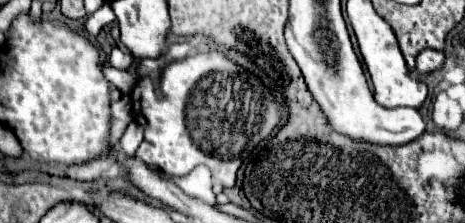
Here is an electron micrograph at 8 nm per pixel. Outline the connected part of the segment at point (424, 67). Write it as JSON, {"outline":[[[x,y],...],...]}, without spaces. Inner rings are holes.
{"outline":[[[424,49],[416,57],[416,69],[420,73],[430,73],[430,71],[436,71],[442,65],[442,61],[444,61],[442,53],[438,53],[436,49]]]}

